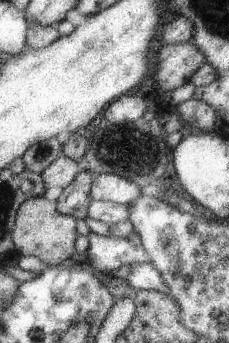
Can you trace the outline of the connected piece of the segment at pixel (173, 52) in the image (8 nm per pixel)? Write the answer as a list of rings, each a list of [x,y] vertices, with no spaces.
[[[193,42],[164,45],[158,52],[155,82],[159,88],[175,90],[189,83],[206,62],[206,54]]]

